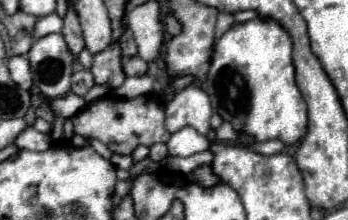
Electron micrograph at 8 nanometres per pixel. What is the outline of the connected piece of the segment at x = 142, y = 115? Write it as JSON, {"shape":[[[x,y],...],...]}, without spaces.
{"shape":[[[156,94],[138,96],[132,100],[122,100],[112,96],[100,98],[88,104],[82,112],[78,112],[72,118],[72,124],[74,124],[74,134],[104,140],[104,144],[116,154],[132,154],[132,150],[138,144],[152,146],[156,142],[166,142],[170,138],[170,132],[164,126],[164,108]]]}

